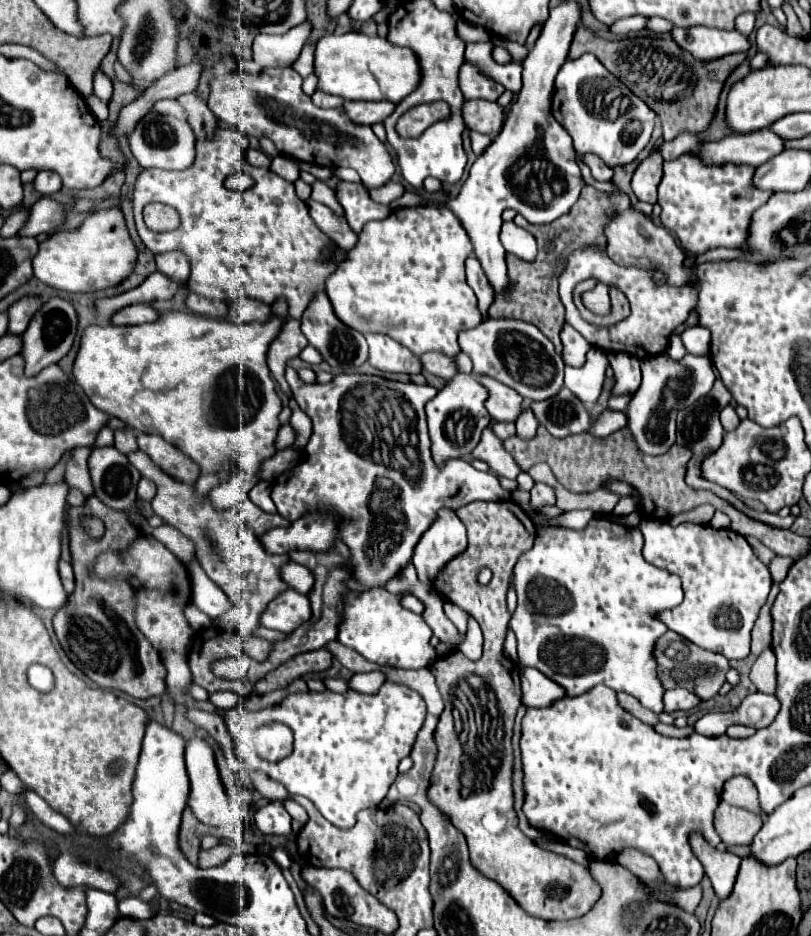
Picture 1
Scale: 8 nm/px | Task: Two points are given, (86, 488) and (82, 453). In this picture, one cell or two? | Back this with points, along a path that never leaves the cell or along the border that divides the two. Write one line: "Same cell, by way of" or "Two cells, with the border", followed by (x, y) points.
Same cell, by way of (83, 471)

